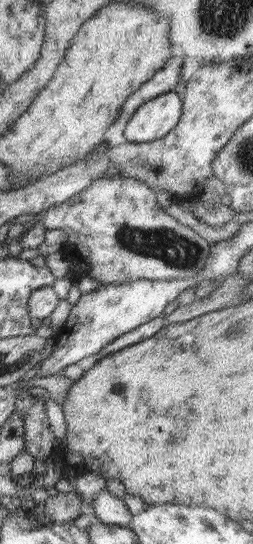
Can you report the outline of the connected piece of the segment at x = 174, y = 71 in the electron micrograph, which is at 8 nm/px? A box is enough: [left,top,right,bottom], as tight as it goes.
[115,54,184,123]

